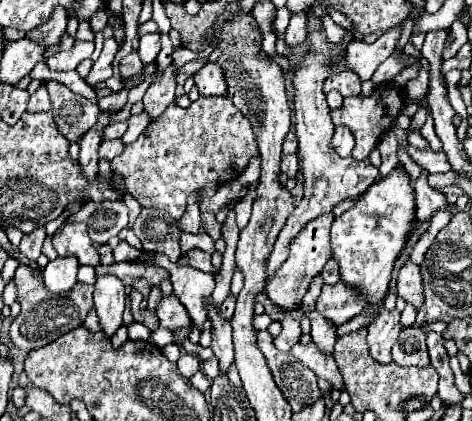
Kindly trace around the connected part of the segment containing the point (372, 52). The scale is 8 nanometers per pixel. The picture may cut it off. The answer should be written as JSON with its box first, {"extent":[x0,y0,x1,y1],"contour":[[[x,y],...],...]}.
{"extent":[344,29,400,81],"contour":[[[390,29],[382,37],[378,37],[374,43],[364,43],[358,39],[350,41],[346,47],[344,67],[356,73],[362,81],[370,79],[376,67],[394,53],[398,37],[400,37],[400,29]]]}

